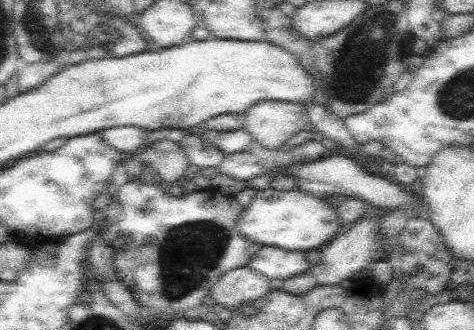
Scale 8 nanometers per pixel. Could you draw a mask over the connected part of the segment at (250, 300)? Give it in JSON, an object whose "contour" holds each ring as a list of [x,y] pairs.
{"contour":[[[250,267],[234,269],[225,275],[211,289],[213,303],[241,308],[245,304],[260,304],[271,290],[270,279]]]}

